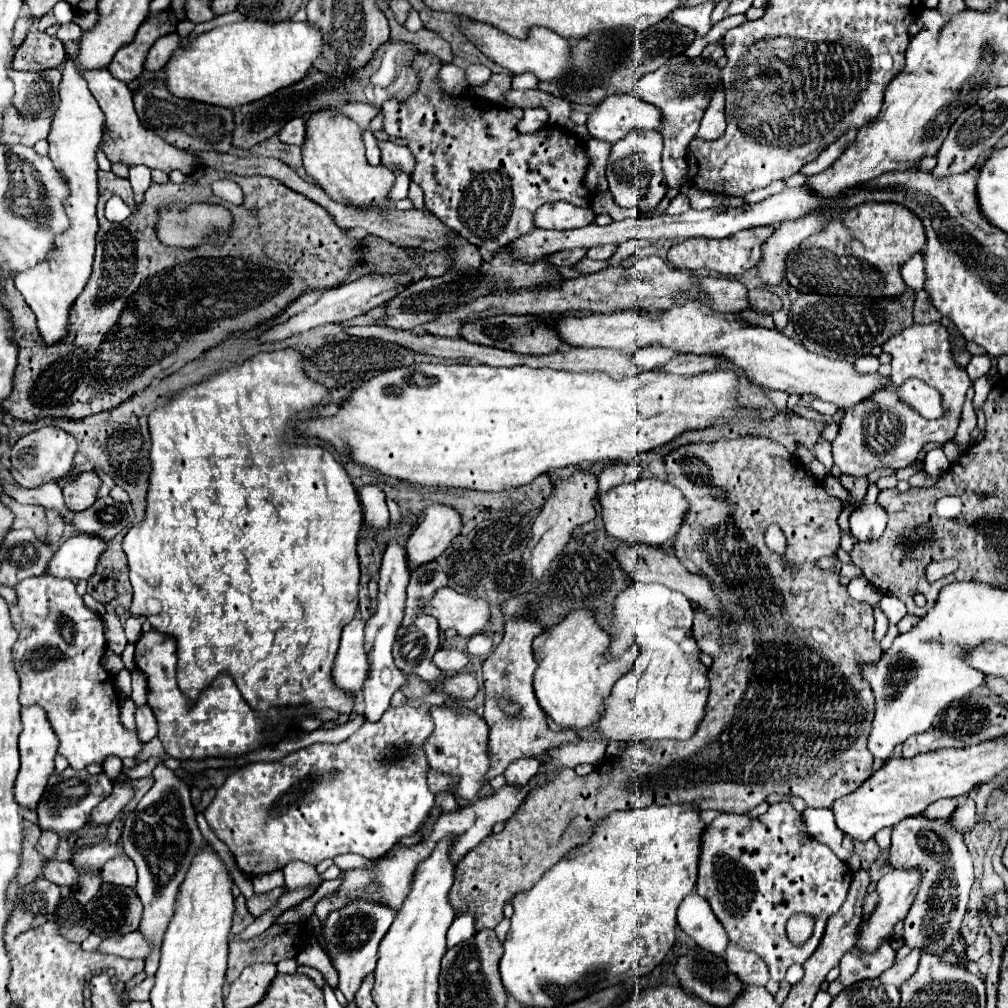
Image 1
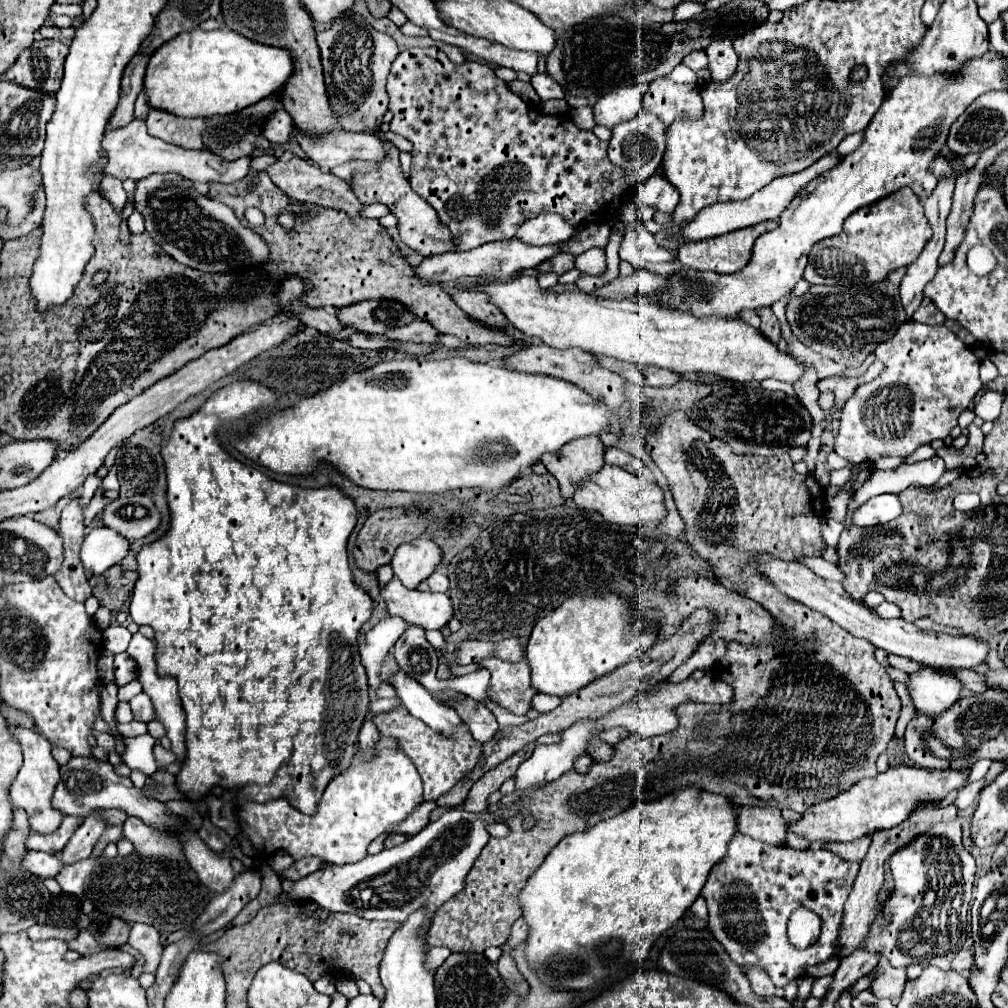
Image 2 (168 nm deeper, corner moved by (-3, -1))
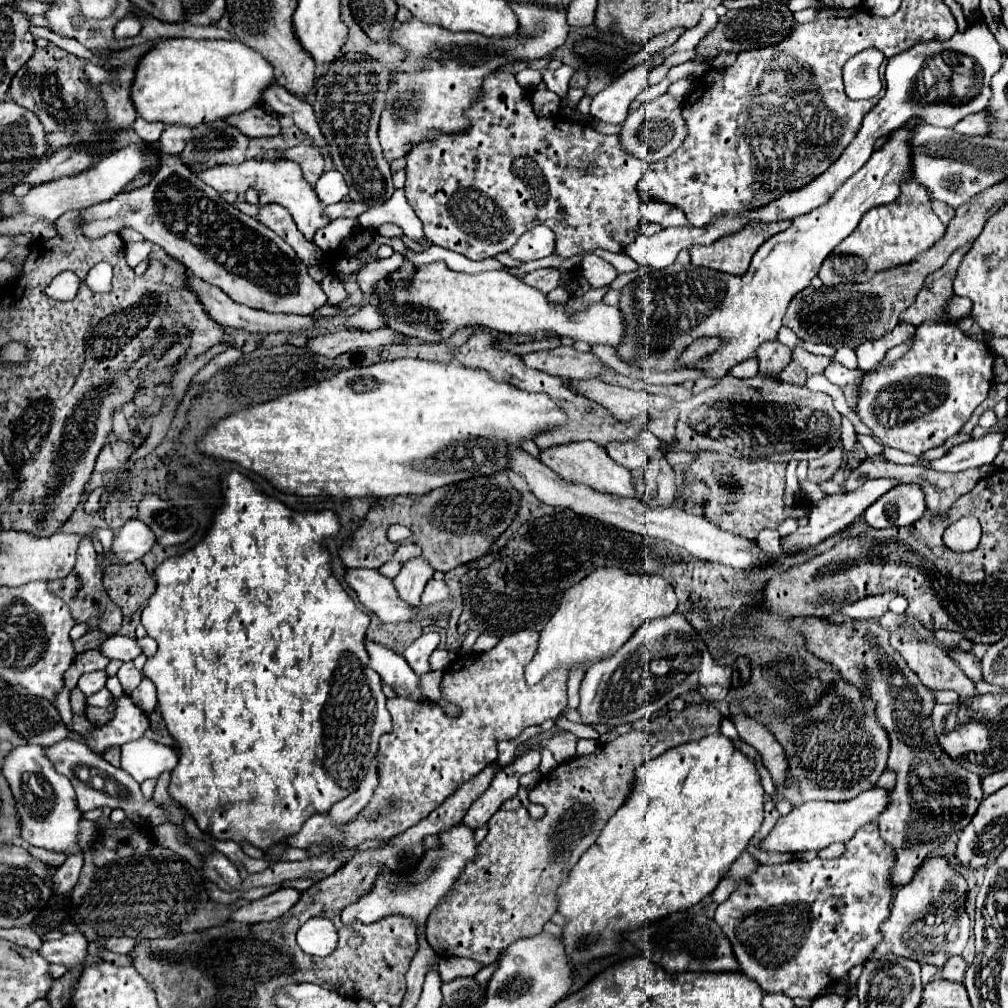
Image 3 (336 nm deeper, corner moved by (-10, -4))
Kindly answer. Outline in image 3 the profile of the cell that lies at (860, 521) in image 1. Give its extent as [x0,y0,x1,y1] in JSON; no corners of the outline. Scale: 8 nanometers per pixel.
[863,484,925,528]

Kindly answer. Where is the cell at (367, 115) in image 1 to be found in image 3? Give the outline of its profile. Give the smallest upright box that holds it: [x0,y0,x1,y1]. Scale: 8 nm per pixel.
[379,4,569,162]

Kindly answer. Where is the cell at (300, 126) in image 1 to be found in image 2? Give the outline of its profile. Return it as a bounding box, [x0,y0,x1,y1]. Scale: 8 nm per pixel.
[264,107,294,143]

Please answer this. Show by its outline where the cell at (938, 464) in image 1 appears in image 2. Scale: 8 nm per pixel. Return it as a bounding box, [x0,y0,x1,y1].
[852,455,944,505]

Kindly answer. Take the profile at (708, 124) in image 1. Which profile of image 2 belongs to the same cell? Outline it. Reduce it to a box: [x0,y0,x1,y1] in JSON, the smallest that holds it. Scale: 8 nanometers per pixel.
[704,41,738,83]

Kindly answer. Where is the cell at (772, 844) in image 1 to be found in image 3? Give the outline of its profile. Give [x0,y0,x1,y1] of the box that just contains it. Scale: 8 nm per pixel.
[715,824,893,998]

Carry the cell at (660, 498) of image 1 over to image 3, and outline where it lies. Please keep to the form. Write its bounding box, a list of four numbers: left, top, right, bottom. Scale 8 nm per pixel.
[541,440,639,498]

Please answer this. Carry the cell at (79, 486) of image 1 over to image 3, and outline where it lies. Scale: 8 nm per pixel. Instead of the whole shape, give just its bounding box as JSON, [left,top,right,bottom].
[49,534,123,636]

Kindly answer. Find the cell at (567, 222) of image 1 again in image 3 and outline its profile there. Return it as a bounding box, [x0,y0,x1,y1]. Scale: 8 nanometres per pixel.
[509,226,555,262]

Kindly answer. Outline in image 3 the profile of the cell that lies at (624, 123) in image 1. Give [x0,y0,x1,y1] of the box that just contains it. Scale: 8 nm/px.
[591,64,649,124]

